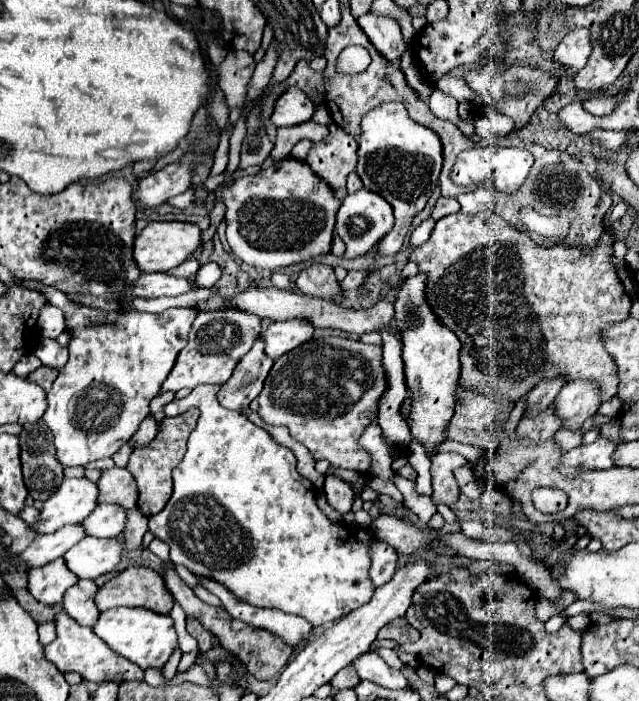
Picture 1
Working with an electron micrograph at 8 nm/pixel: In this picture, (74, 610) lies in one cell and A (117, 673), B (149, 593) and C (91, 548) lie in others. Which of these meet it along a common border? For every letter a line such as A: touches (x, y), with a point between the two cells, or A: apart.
A: touches (75, 619)
B: touches (95, 601)
C: touches (87, 578)

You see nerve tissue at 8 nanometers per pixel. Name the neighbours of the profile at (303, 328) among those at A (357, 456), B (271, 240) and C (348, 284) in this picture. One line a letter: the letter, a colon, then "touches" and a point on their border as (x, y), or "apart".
A: touches (295, 347)
B: apart
C: apart

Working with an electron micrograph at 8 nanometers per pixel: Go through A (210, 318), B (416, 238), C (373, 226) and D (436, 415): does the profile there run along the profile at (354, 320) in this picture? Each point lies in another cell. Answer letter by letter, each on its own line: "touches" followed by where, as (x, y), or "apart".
A: touches (247, 311)
B: apart
C: apart
D: touches (394, 313)

